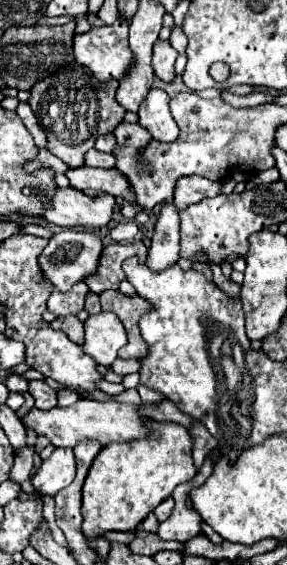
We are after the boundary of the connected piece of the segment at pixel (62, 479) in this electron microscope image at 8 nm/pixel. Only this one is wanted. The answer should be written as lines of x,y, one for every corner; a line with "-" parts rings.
55,449
49,459
45,459
31,479
33,487
41,493
55,495
75,479
75,457
71,449

